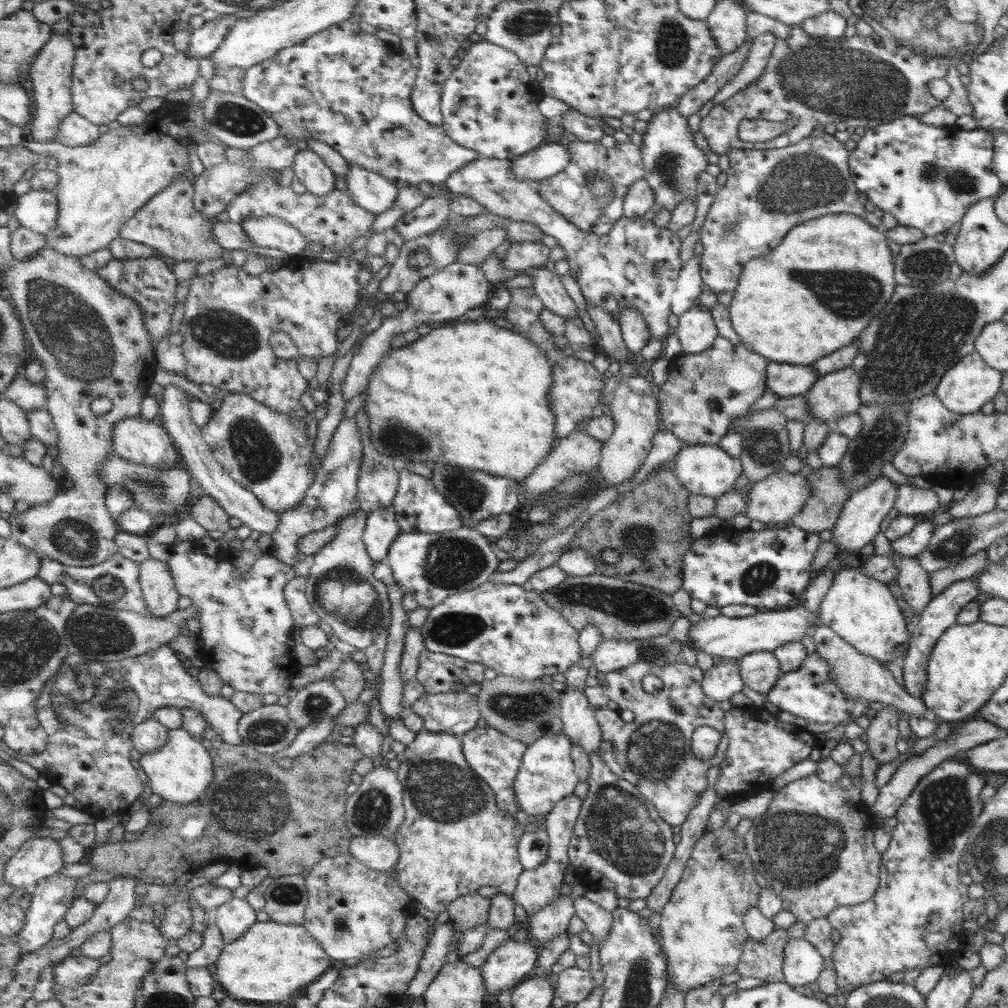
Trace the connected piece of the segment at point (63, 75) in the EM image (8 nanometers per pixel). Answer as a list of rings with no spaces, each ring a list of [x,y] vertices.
[[[52,32],[50,42],[43,47],[37,60],[30,70],[29,81],[32,84],[34,106],[33,120],[29,129],[33,138],[40,143],[53,142],[57,139],[61,121],[69,116],[73,110],[72,83],[74,76],[74,63],[77,56],[77,45],[70,39],[69,32],[55,34]]]

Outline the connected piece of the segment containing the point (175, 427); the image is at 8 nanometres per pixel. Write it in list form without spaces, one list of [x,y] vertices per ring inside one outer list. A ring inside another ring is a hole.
[[[168,384],[160,394],[159,410],[163,426],[178,447],[182,461],[192,475],[193,481],[200,487],[200,493],[213,497],[221,508],[231,517],[238,518],[254,534],[275,534],[279,528],[279,515],[265,508],[253,492],[237,484],[229,474],[225,474],[223,465],[215,459],[211,447],[204,441],[202,428],[193,422],[190,409],[190,402],[193,400],[195,398],[185,393],[177,384]]]

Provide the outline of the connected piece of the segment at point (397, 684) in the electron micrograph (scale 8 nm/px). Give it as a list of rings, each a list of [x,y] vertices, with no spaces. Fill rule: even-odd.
[[[396,581],[389,586],[387,592],[392,604],[392,625],[389,626],[390,635],[386,648],[386,657],[382,673],[380,674],[379,691],[377,693],[380,708],[386,718],[402,719],[404,717],[404,686],[401,676],[402,654],[405,650],[405,637],[411,628],[409,614],[403,607],[405,591]]]

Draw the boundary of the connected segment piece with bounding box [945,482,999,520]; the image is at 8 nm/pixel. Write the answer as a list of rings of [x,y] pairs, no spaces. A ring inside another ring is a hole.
[[[981,482],[968,492],[958,502],[952,502],[946,507],[951,519],[957,520],[967,516],[981,516],[995,509],[999,490],[991,482]]]

